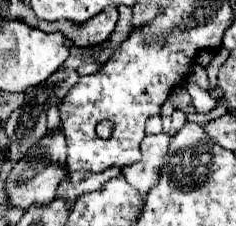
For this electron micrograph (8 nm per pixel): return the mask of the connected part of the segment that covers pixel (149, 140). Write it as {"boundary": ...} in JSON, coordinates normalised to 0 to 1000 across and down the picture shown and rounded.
{"boundary":[[[708,588],[623,597],[597,624],[597,668],[606,668],[597,712],[521,739],[530,801],[589,854],[597,889],[614,889],[623,854],[640,845],[640,819],[674,801],[674,748],[691,739],[716,624],[725,624],[725,597]]]}

